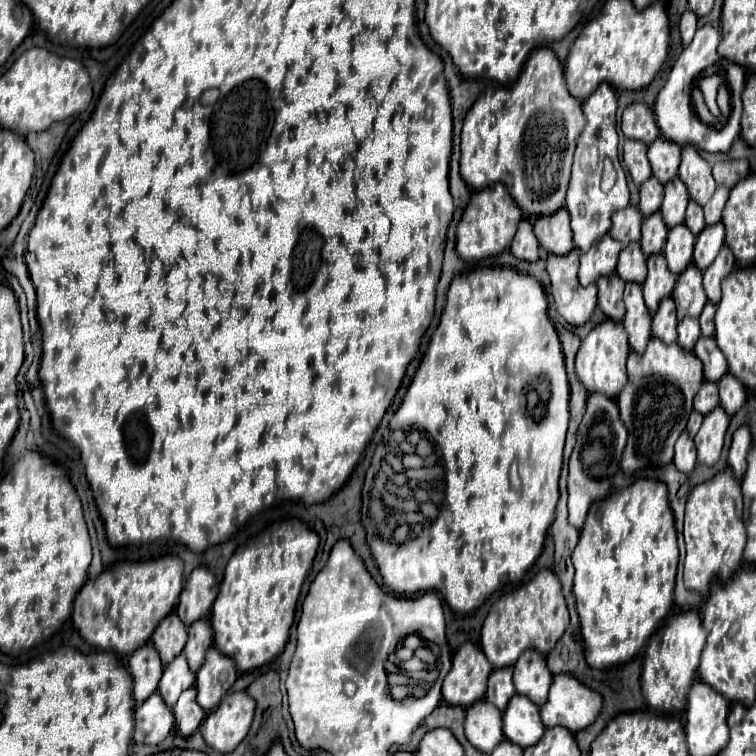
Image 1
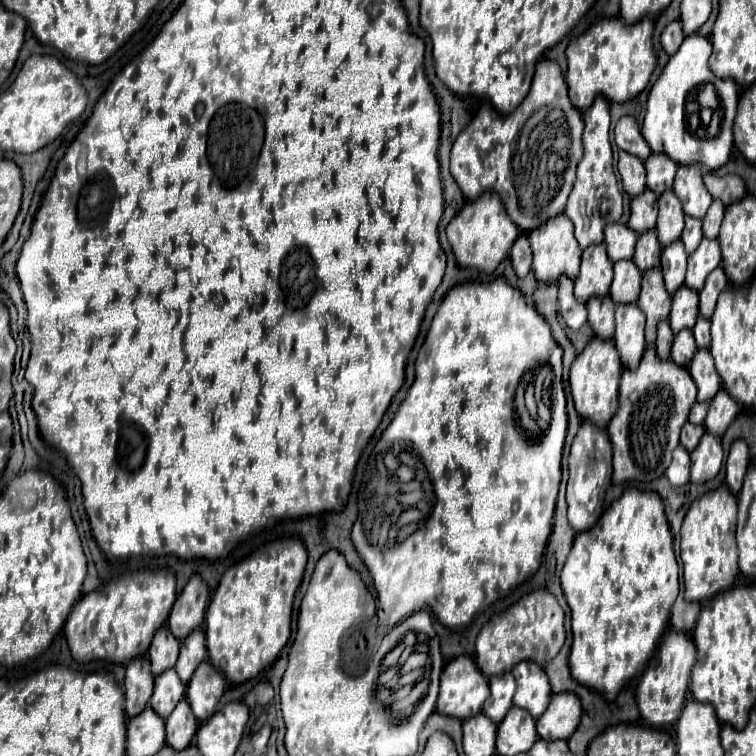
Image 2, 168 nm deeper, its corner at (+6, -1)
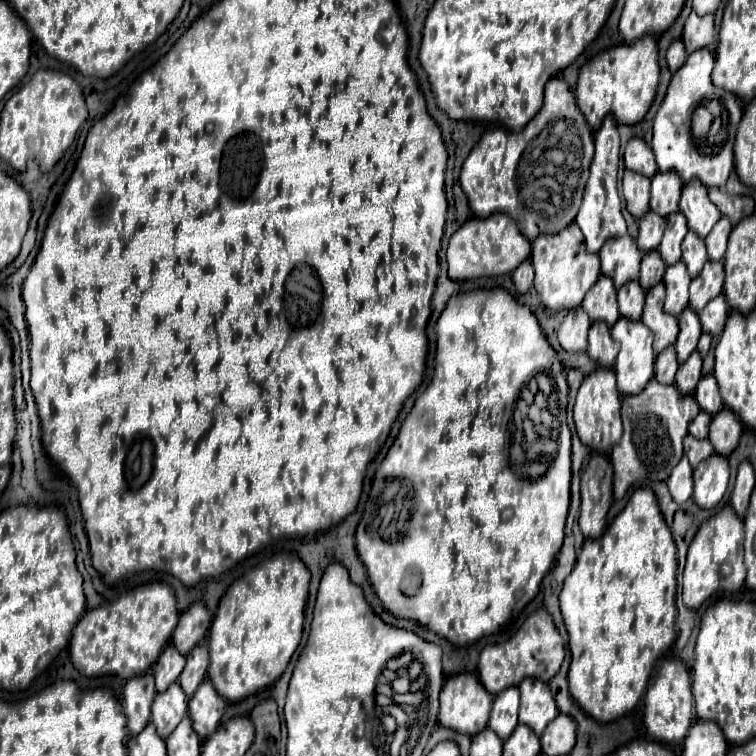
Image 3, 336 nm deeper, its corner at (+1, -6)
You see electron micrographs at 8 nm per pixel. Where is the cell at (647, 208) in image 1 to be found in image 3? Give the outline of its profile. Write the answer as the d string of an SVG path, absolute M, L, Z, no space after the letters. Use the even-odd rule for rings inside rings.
M648 212L646 216L642 216L638 220L640 224L640 234L636 238L636 244L640 248L640 252L652 252L660 246L664 228L666 228L666 220L662 216L658 216L656 212Z

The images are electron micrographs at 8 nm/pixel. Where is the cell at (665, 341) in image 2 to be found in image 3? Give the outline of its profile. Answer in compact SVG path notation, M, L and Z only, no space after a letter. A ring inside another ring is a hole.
M674 346L666 348L662 354L658 354L656 364L654 364L654 378L662 384L674 384L674 376L678 370L678 360L676 360L676 350Z

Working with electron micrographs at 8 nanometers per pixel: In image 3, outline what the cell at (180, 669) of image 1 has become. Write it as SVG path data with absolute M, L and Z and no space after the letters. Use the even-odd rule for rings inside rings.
M172 684L168 692L156 694L152 724L156 726L160 738L166 738L186 714L188 714L188 698L182 692L180 684Z

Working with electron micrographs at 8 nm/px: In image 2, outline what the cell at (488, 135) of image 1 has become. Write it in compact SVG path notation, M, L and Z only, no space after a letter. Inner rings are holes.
M541 59L535 67L531 91L527 93L523 103L515 111L511 111L511 115L503 115L495 111L489 103L483 103L469 125L457 135L451 149L451 175L469 201L477 199L483 191L497 191L513 223L521 231L531 231L545 223L549 217L563 213L567 197L575 183L577 163L583 155L581 133L583 117L581 111L577 111L567 97L565 77L559 65L551 59Z

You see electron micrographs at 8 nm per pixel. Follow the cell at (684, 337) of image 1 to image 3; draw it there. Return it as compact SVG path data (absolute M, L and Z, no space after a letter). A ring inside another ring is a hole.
M694 352L680 368L676 374L676 388L680 392L680 396L688 396L694 394L696 384L700 380L700 370L702 370L702 356L698 352Z

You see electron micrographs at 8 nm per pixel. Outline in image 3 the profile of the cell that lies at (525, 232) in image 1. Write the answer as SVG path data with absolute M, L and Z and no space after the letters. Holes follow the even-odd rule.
M526 260L524 264L520 264L514 274L512 274L512 282L516 286L516 290L520 294L526 294L530 288L532 288L532 282L534 282L534 268L532 268L532 262Z

